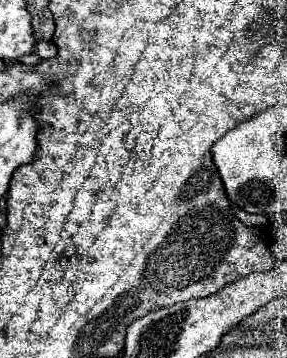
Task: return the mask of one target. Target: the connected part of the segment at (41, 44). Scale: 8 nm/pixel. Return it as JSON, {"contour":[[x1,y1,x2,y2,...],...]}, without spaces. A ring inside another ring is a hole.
{"contour":[[37,41,37,43,35,43,35,53,38,54,41,59,55,57,55,55,57,55,57,47,55,47,51,41]]}

